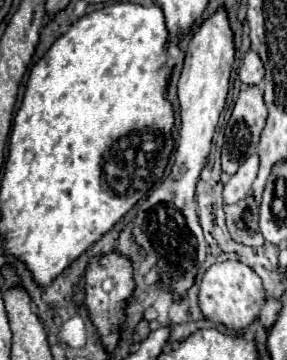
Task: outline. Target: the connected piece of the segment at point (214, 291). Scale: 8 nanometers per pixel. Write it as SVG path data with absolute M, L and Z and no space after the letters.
M222 261L212 265L200 283L198 293L200 309L208 321L220 323L228 329L244 329L248 327L260 313L260 307L266 301L266 293L262 287L260 277L240 261Z

